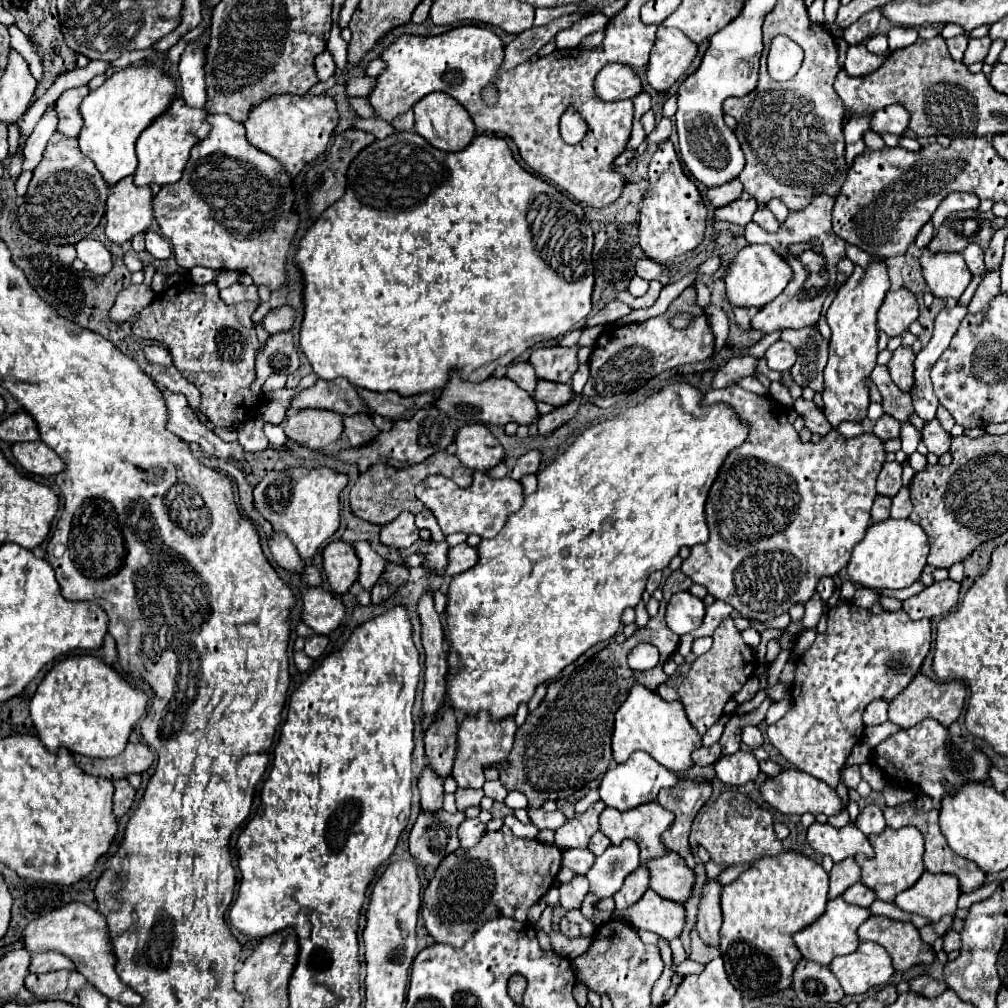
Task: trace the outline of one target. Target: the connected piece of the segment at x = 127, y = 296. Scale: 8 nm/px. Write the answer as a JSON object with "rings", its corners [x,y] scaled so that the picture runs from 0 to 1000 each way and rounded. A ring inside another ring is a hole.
{"rings":[[[129,283],[127,287],[123,287],[113,305],[109,307],[109,316],[113,320],[123,320],[127,316],[131,316],[133,313],[137,313],[145,303],[151,301],[151,287],[145,283]]]}

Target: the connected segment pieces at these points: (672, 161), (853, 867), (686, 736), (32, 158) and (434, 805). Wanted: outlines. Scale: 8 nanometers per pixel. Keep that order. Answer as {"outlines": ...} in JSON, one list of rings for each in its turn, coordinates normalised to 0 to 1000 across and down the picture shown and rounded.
{"outlines":[[[[665,138],[653,144],[645,160],[643,174],[645,174],[643,178],[645,188],[641,189],[637,207],[635,207],[633,235],[635,235],[635,245],[641,251],[641,255],[647,257],[649,261],[659,263],[663,257],[669,257],[696,241],[698,225],[700,225],[700,205],[696,201],[696,195],[690,184],[679,174]]],[[[845,850],[827,856],[823,868],[823,884],[821,884],[821,892],[829,892],[831,888],[835,888],[843,878],[847,878],[849,874],[853,874],[853,860],[849,858],[849,854]]],[[[629,680],[623,686],[621,695],[615,699],[609,713],[607,751],[611,757],[619,757],[629,745],[639,745],[665,765],[679,765],[687,759],[685,747],[692,741],[694,729],[687,719],[683,719],[683,711],[675,695],[659,695],[653,688],[637,680]]],[[[50,108],[42,114],[42,118],[38,120],[38,124],[34,126],[32,134],[28,136],[28,140],[24,144],[22,170],[32,170],[40,162],[44,146],[54,130],[56,130],[56,112],[54,112],[54,108]]],[[[423,761],[417,769],[415,775],[415,783],[417,783],[417,797],[419,797],[419,805],[437,805],[438,803],[438,773],[427,763]]]]}

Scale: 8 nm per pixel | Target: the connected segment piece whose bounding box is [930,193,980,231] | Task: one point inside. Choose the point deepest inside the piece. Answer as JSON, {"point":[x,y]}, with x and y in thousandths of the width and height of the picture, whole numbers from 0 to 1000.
{"point":[947,200]}

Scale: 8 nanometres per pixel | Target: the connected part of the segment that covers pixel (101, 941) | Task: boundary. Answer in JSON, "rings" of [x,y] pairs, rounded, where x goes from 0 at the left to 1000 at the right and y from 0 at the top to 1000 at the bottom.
{"rings":[[[67,896],[60,902],[54,902],[42,910],[34,912],[32,916],[28,916],[22,928],[24,928],[24,938],[30,945],[58,943],[58,945],[65,947],[67,951],[71,951],[71,955],[87,971],[87,975],[93,977],[107,991],[117,993],[127,999],[141,997],[141,993],[143,993],[141,987],[137,987],[127,977],[123,977],[113,963],[113,957],[115,957],[113,941],[111,941],[105,910],[99,904],[89,902],[83,896]]]}

